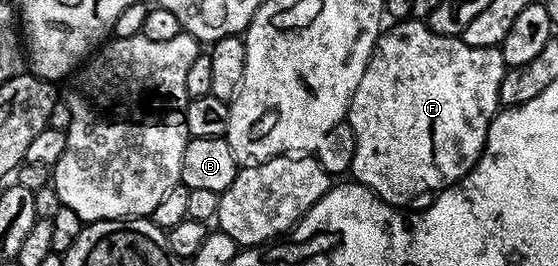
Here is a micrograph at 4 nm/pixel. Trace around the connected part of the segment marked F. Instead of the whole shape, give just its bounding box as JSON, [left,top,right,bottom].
[346,18,508,206]

